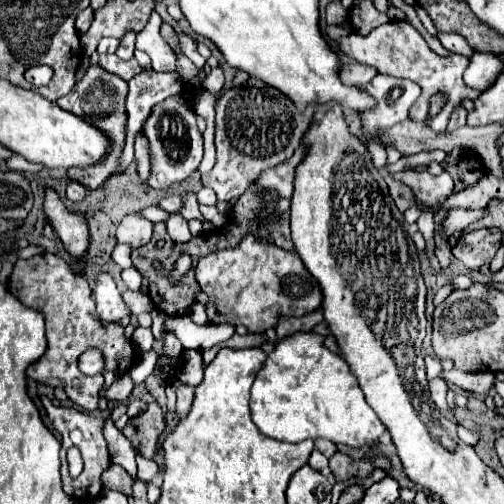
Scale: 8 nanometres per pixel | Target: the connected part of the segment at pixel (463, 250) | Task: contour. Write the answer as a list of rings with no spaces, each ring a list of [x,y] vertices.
[[[483,228],[467,236],[459,236],[453,244],[453,254],[467,268],[477,270],[481,266],[489,266],[493,256],[497,254],[497,228]]]

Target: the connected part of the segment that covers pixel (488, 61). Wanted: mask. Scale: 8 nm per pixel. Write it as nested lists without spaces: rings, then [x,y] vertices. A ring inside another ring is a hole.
[[[473,52],[471,64],[465,70],[465,84],[469,88],[487,90],[501,72],[503,72],[503,60],[499,58],[499,54]]]

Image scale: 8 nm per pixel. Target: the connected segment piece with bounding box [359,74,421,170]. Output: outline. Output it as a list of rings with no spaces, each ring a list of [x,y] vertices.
[[[377,74],[367,86],[365,86],[365,92],[375,98],[375,106],[369,108],[369,110],[363,110],[359,114],[359,120],[361,120],[361,130],[363,130],[363,138],[367,142],[367,148],[371,152],[371,158],[373,158],[373,164],[381,170],[387,162],[385,158],[385,146],[383,144],[375,144],[375,132],[377,130],[387,130],[391,126],[395,126],[397,122],[405,120],[407,118],[407,112],[411,108],[411,104],[419,98],[421,94],[421,88],[411,82],[411,80],[401,80],[401,78],[389,78],[389,76],[383,76],[383,74]]]

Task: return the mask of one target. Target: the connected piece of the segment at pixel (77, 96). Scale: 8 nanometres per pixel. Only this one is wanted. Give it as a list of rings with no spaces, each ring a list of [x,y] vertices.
[[[89,64],[87,72],[83,74],[83,78],[73,86],[73,90],[59,98],[57,104],[63,108],[63,110],[69,110],[73,112],[75,116],[83,118],[85,122],[89,122],[91,126],[95,126],[97,130],[101,130],[109,142],[111,142],[111,148],[105,156],[103,162],[95,164],[95,166],[85,166],[85,168],[71,168],[69,170],[69,178],[71,180],[77,180],[81,182],[83,186],[87,186],[89,190],[95,190],[99,188],[109,176],[113,176],[121,164],[121,154],[123,154],[123,146],[125,146],[125,134],[127,134],[127,110],[125,110],[125,98],[127,98],[127,82],[107,70],[103,70],[99,64]]]

